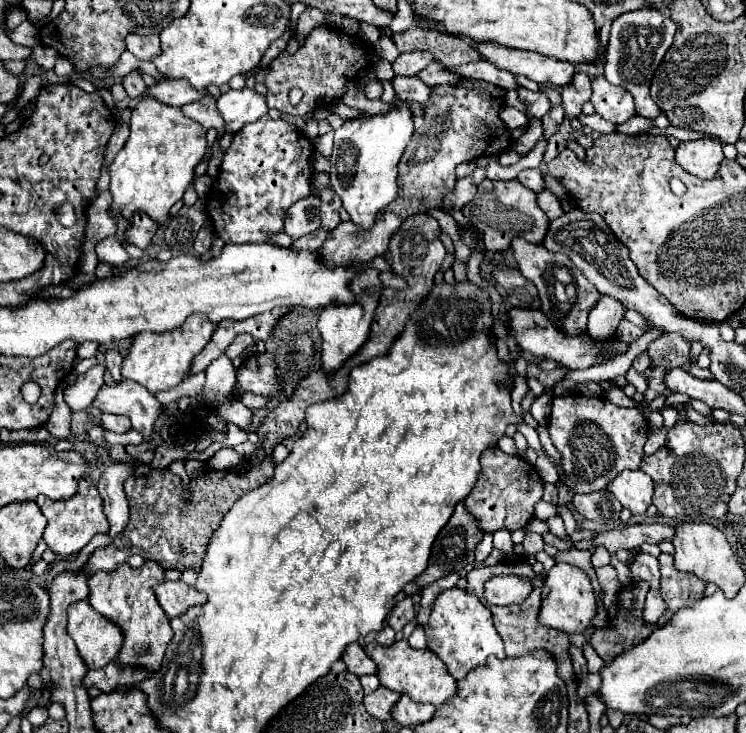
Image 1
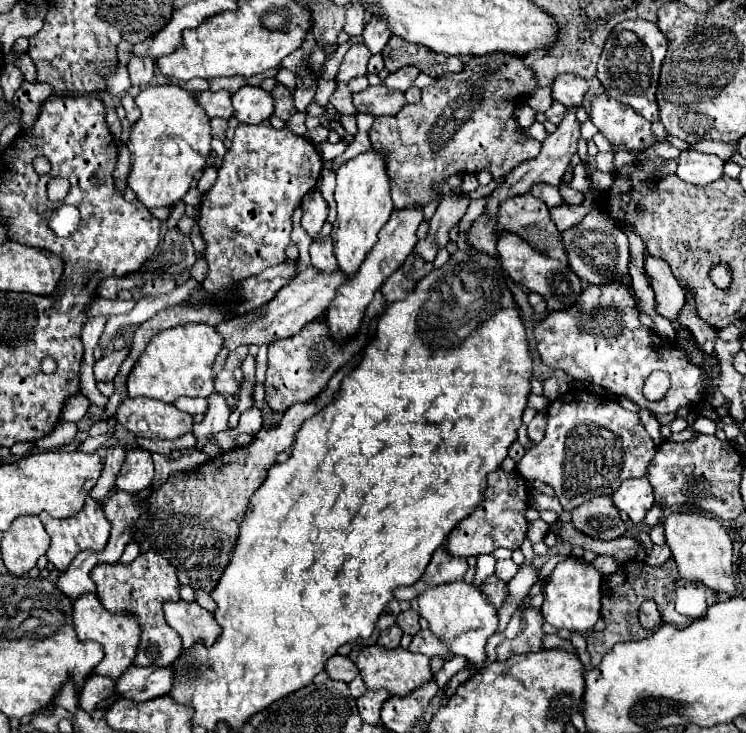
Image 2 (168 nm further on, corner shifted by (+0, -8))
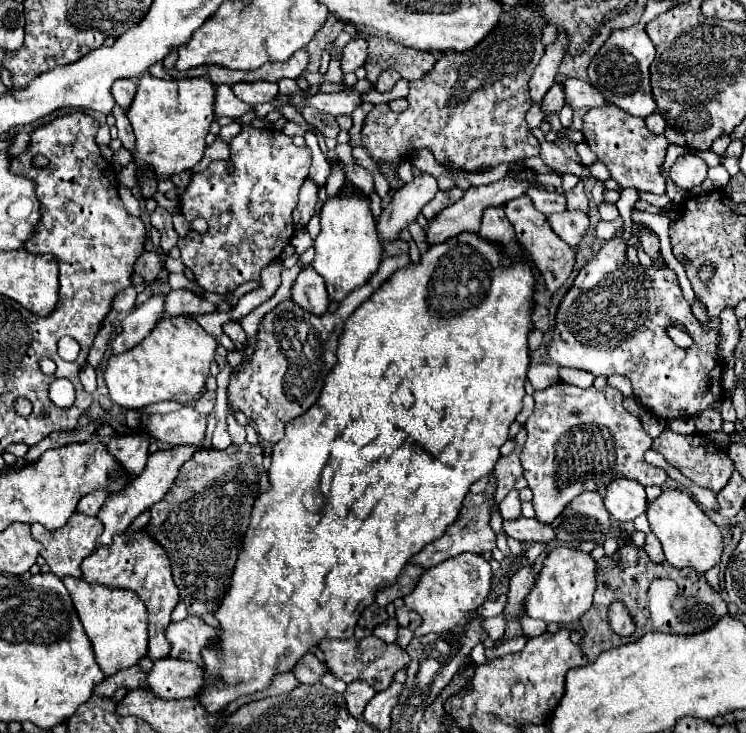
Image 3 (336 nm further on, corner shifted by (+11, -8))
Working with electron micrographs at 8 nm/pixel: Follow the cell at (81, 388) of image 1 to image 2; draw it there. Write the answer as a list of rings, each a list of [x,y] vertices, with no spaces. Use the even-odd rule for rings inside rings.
[[[123,348],[123,350],[119,350],[119,352],[111,352],[111,354],[107,354],[107,356],[103,356],[101,360],[97,360],[95,362],[95,380],[97,382],[111,382],[115,376],[117,376],[117,372],[119,372],[119,366],[121,366],[121,362],[125,360],[125,356],[127,356],[127,348]]]

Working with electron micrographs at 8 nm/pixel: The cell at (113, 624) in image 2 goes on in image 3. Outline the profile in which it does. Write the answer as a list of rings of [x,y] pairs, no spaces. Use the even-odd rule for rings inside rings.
[[[62,578],[64,586],[68,588],[72,602],[76,606],[76,612],[80,616],[80,622],[94,646],[96,652],[96,662],[98,666],[104,670],[106,676],[116,674],[122,668],[130,668],[134,664],[138,664],[148,650],[148,608],[144,608],[144,602],[140,600],[140,596],[136,596],[136,592],[126,592],[124,588],[108,588],[102,584],[88,584],[84,578]]]

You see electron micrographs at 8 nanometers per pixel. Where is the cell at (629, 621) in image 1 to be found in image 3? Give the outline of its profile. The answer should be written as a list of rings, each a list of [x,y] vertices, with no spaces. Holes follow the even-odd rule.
[[[626,538],[624,546],[620,546],[612,556],[604,556],[598,560],[598,568],[602,566],[602,572],[598,574],[598,588],[594,594],[592,608],[580,618],[580,626],[584,628],[584,636],[580,640],[580,646],[590,662],[598,658],[600,652],[622,646],[630,642],[632,638],[618,638],[612,628],[608,626],[608,604],[612,600],[624,600],[626,608],[630,610],[634,622],[636,622],[636,634],[634,638],[642,638],[646,632],[670,632],[670,634],[696,634],[712,628],[720,616],[728,614],[728,606],[722,600],[722,596],[706,582],[700,572],[694,568],[682,568],[676,570],[668,562],[654,564],[650,562],[644,548],[634,546],[630,538]]]

